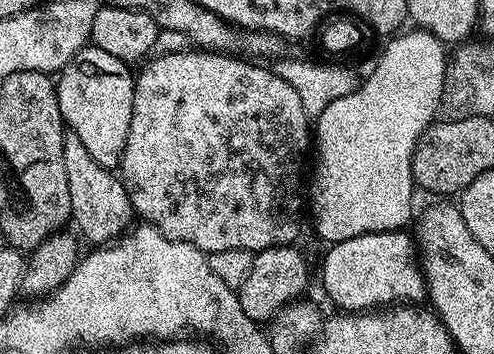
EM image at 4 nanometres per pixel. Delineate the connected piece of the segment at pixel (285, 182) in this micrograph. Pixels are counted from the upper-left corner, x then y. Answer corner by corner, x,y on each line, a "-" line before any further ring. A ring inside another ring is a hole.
202,48
187,49
191,50
175,50
172,54
161,55
160,58
152,57
142,67
144,70
140,74
138,71
135,78
133,120
129,124
129,136
125,140
121,159
121,177
130,187
127,195
131,201
132,211
138,217
140,214
143,217
140,219
146,225
160,230
172,242
193,244
206,255
213,252
229,252
229,248
258,252
294,243
296,241
294,238
299,234
299,225
303,222
303,210
305,214
303,157
307,154
307,146
309,150
313,142
313,126
301,104
301,96
297,96
295,89
285,80
281,80
281,76
277,76
274,69
267,67
266,70
263,66
254,66
251,63
254,61
246,57
232,56
227,52
208,52

